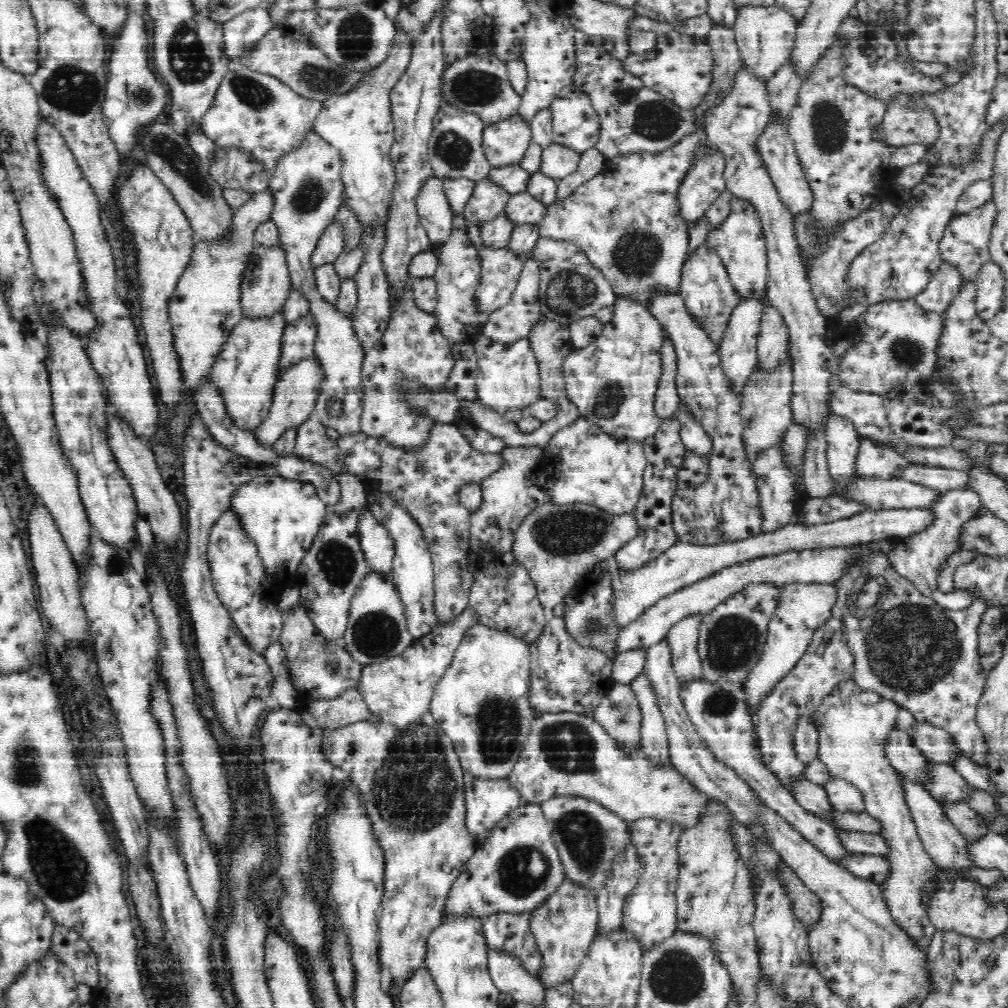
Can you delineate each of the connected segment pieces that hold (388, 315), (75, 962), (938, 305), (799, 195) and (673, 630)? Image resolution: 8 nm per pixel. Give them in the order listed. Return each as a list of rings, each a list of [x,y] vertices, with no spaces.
[[[364,232],[364,247],[367,250],[367,260],[358,274],[354,277],[358,279],[358,304],[355,309],[348,314],[352,321],[353,333],[356,335],[357,344],[364,355],[372,352],[376,346],[380,345],[384,334],[392,322],[392,306],[389,302],[387,282],[385,281],[382,263],[380,263],[380,252],[384,244],[384,232]]]
[[[56,924],[51,954],[56,956],[60,964],[70,968],[77,984],[84,982],[93,989],[98,985],[96,954],[74,930]]]
[[[943,262],[936,278],[913,301],[926,312],[944,317],[944,314],[948,314],[946,310],[952,308],[950,304],[954,304],[954,300],[960,296],[960,290],[962,282],[959,274]]]
[[[774,118],[769,128],[764,132],[760,142],[758,142],[758,150],[762,157],[764,157],[764,165],[767,166],[768,172],[771,176],[771,181],[776,187],[777,193],[790,213],[795,218],[809,214],[814,205],[814,193],[812,187],[805,177],[801,162],[797,157],[793,142],[787,135],[787,130],[780,125],[774,123]]]
[[[701,615],[688,616],[669,628],[668,641],[672,647],[672,664],[681,688],[700,682],[701,662],[697,653],[697,628]]]

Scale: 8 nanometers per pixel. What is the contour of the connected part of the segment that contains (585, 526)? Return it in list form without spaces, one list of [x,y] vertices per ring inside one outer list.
[[[549,497],[535,506],[514,532],[511,555],[529,574],[537,599],[551,612],[556,604],[566,601],[576,582],[585,578],[596,563],[614,557],[636,534],[634,515],[610,517],[594,505],[558,503]]]

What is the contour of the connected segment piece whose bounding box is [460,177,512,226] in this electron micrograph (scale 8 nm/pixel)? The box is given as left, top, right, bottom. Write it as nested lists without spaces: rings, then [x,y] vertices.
[[[490,177],[480,179],[475,183],[472,198],[470,198],[460,222],[477,226],[482,221],[490,220],[495,217],[495,214],[505,210],[511,195],[504,185],[500,185],[494,179]]]

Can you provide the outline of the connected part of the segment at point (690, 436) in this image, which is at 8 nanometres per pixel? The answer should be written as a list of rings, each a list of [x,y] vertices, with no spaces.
[[[683,406],[674,418],[680,419],[680,422],[682,422],[680,436],[687,453],[698,457],[698,459],[706,459],[706,461],[710,462],[710,458],[715,452],[712,437],[701,427],[701,424],[698,424],[685,412]]]

